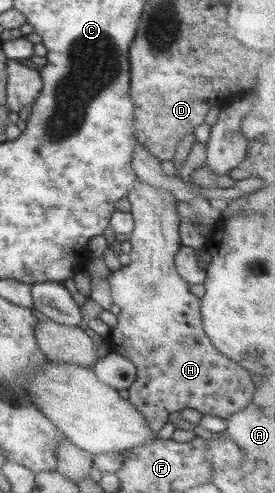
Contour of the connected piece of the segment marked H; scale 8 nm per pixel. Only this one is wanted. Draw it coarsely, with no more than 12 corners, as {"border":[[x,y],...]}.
{"border":[[138,178],[108,341],[152,433],[225,420],[257,378],[209,343],[176,272],[177,200]]}

